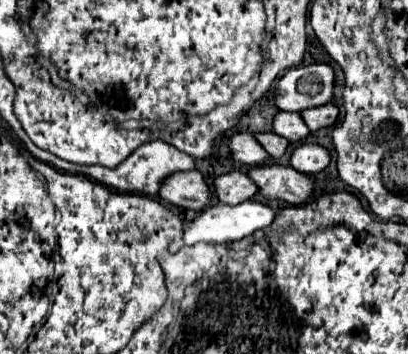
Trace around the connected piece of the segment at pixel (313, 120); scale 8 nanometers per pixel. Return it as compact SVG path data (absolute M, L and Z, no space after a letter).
M327 103L327 105L303 111L301 117L309 125L311 131L317 131L317 129L323 129L323 127L333 127L337 123L339 109L337 109L335 103Z

